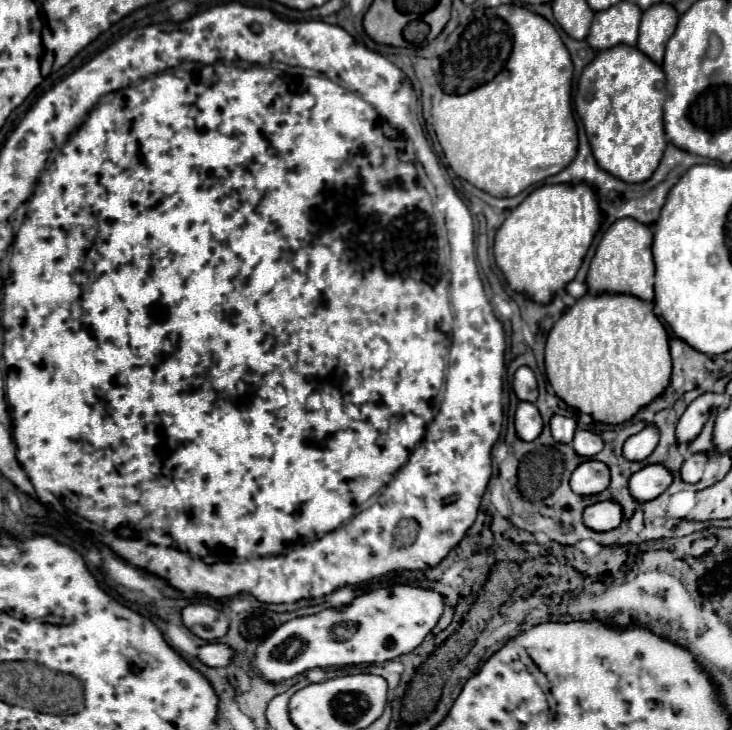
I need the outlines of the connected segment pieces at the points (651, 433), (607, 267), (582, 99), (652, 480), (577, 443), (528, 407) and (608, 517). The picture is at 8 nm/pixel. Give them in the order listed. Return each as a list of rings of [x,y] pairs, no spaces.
[[[648,424],[648,426],[644,426],[638,434],[630,436],[630,438],[626,440],[626,444],[624,444],[624,456],[626,456],[628,460],[638,460],[638,462],[642,462],[642,460],[646,460],[646,458],[652,454],[652,450],[656,448],[658,440],[660,440],[658,428],[652,426],[652,424]]]
[[[622,218],[616,220],[606,234],[602,236],[596,254],[590,262],[588,270],[588,290],[592,294],[600,294],[604,290],[608,292],[622,292],[638,296],[646,302],[654,298],[654,260],[652,260],[652,230],[650,226],[634,220],[634,218]]]
[[[618,44],[600,50],[580,74],[574,106],[584,122],[596,162],[624,182],[644,182],[656,170],[664,148],[662,106],[666,98],[664,72],[636,46]]]
[[[648,464],[632,474],[630,494],[640,502],[654,500],[672,484],[672,478],[672,472],[664,464]]]
[[[578,430],[578,432],[574,434],[572,446],[574,446],[574,450],[576,450],[580,456],[592,458],[594,454],[598,454],[598,452],[604,448],[604,440],[602,440],[596,432]]]
[[[520,402],[518,404],[514,424],[516,424],[516,434],[526,442],[536,440],[542,432],[542,416],[532,402]]]
[[[604,500],[604,502],[596,502],[588,506],[582,518],[588,528],[606,532],[606,530],[620,526],[620,522],[624,520],[624,510],[616,500]]]

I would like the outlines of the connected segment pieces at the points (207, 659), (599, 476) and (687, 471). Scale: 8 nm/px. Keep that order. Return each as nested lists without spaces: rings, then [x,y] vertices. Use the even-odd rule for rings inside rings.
[[[212,642],[200,648],[198,658],[206,664],[206,666],[228,666],[234,658],[234,650],[222,642]]]
[[[598,460],[582,462],[570,478],[572,490],[580,496],[598,494],[598,492],[606,490],[608,484],[610,484],[610,468]]]
[[[706,452],[692,454],[692,456],[684,462],[684,466],[682,466],[682,470],[680,470],[682,480],[684,480],[684,482],[698,482],[698,480],[702,478],[702,472],[704,472],[704,466],[706,466],[706,464],[708,464]]]

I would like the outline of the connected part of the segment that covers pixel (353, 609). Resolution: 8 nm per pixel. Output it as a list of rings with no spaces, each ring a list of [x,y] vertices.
[[[392,584],[370,590],[356,596],[348,606],[326,608],[318,614],[284,622],[258,646],[254,668],[268,682],[282,682],[316,666],[380,664],[420,646],[442,612],[444,598],[432,588]]]

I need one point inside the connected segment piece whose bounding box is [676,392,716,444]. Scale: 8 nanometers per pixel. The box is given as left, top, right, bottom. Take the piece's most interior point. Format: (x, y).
(696, 414)

